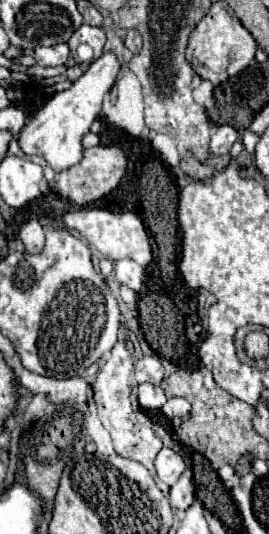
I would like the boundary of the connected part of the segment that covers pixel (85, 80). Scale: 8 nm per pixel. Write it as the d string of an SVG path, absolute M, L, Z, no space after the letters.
M107 51L97 61L93 61L89 65L89 69L77 81L71 83L69 89L55 93L35 113L35 117L31 121L27 121L27 125L23 127L21 139L19 139L19 145L21 145L23 153L43 157L53 167L55 173L77 165L83 159L81 139L89 133L91 123L99 117L103 97L113 87L119 69L121 69L121 65L119 65L117 55L113 51Z

